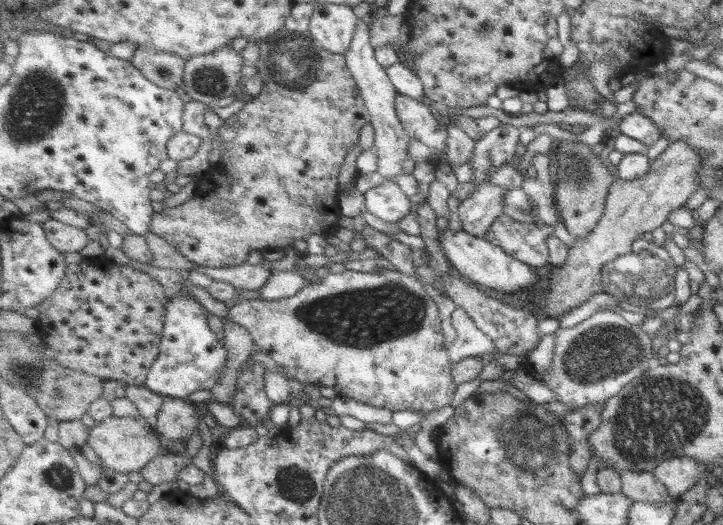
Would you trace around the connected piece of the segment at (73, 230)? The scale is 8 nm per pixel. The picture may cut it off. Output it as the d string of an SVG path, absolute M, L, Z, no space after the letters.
M52 218L44 226L48 238L60 252L82 252L90 244L88 232L83 228Z

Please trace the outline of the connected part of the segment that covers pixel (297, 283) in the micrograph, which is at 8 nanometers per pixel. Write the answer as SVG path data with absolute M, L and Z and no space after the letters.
M277 271L260 290L262 300L280 300L296 296L306 285L310 284L298 271Z

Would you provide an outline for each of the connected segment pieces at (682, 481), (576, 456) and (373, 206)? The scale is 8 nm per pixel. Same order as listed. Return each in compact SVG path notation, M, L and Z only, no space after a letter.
M672 457L656 462L652 474L666 487L670 496L677 498L701 479L702 467L691 457Z
M596 404L588 408L574 409L570 414L563 418L562 424L568 429L568 436L572 443L572 468L578 474L588 472L588 466L592 464L594 452L592 452L592 435L598 431L602 425L602 413L604 413L604 404Z
M383 180L365 194L367 207L372 214L391 223L400 222L417 208L408 194L395 181Z

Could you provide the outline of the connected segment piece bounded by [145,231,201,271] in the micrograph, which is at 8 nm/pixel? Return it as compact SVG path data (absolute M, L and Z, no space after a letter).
M150 231L145 237L155 254L155 261L152 263L154 265L162 268L180 268L189 271L193 270L194 265L201 265L197 262L192 262L187 256L184 256L184 253L176 245L170 244L165 238L162 238L162 236L154 231Z

